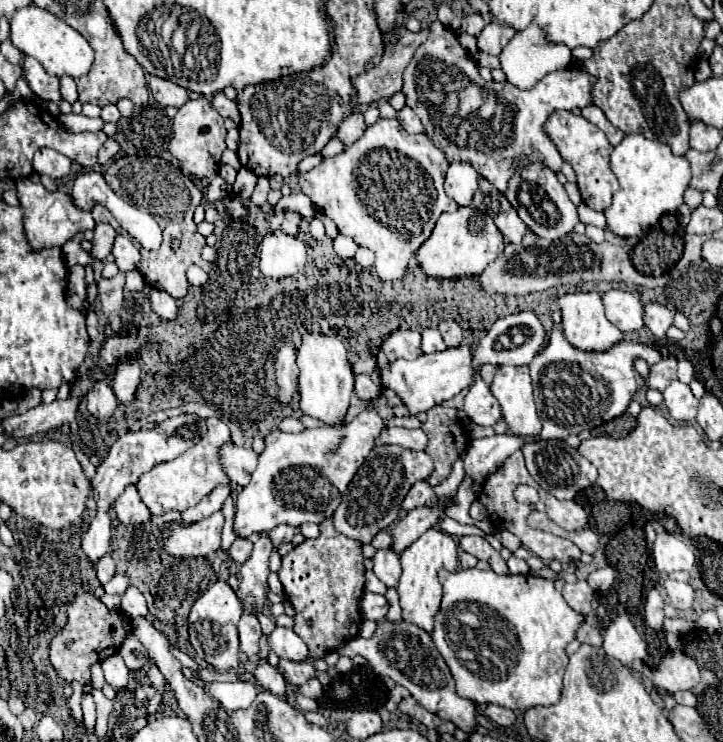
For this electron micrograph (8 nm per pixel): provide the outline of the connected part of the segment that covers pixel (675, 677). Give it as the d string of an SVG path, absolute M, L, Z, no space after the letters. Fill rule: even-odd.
M669 652L653 674L653 684L669 694L677 690L691 690L699 682L699 666L683 652Z

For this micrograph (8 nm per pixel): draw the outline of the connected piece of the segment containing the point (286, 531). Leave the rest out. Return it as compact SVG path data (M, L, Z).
M277 526L277 528L273 528L269 532L269 538L273 542L273 548L277 550L281 542L291 542L293 534L297 534L297 532L299 532L299 528L293 528L293 526Z

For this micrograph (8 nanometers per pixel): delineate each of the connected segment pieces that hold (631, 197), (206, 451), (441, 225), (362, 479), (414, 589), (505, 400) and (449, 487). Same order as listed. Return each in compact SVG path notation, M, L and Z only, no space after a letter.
M627 134L611 154L611 170L619 178L619 192L613 204L605 210L607 226L621 238L645 236L659 218L675 212L683 204L683 192L691 182L691 166L685 156L677 156L659 140L645 138L643 134Z
M207 418L207 426L209 426L209 430L207 430L205 438L201 438L201 442L197 442L193 448L185 450L175 460L153 466L149 472L145 472L137 480L135 486L139 490L139 496L153 516L161 516L161 514L167 514L173 510L183 512L183 510L199 504L199 500L203 496L207 496L221 482L229 482L227 474L221 470L221 462L217 462L217 446L231 440L229 428L219 418Z
M471 206L457 208L451 214L441 214L433 234L417 252L419 264L427 276L433 278L459 278L459 276L477 276L485 270L503 252L503 234L497 230L493 220Z
M397 444L373 446L367 460L361 464L357 474L349 482L343 502L333 514L335 528L341 534L359 540L361 544L369 544L379 530L389 528L397 520L395 516L399 514L401 502L409 492L409 488L419 480L427 480L431 472L433 472L433 460L425 452L407 450Z
M429 528L425 534L421 534L409 548L405 548L399 556L403 574L399 582L399 598L401 598L401 608L403 608L403 618L411 624L417 624L419 628L431 632L433 630L433 618L437 614L437 606L441 604L441 584L437 580L437 570L457 570L457 544L455 540L437 530Z
M499 366L491 384L491 392L499 400L511 434L533 436L541 432L527 366Z
M459 457L459 460L453 464L453 472L451 472L451 474L449 474L449 476L447 476L447 478L441 482L441 484L437 484L437 486L435 486L437 496L453 496L459 488L459 482L463 480L463 476L465 476L465 470L463 470L462 458Z

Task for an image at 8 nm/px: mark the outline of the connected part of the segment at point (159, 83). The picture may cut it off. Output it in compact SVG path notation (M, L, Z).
M147 74L147 86L151 90L151 94L155 96L155 100L161 104L161 106L175 106L175 108L181 108L187 100L189 100L189 92L165 78L159 78L159 76L153 76L153 74Z

